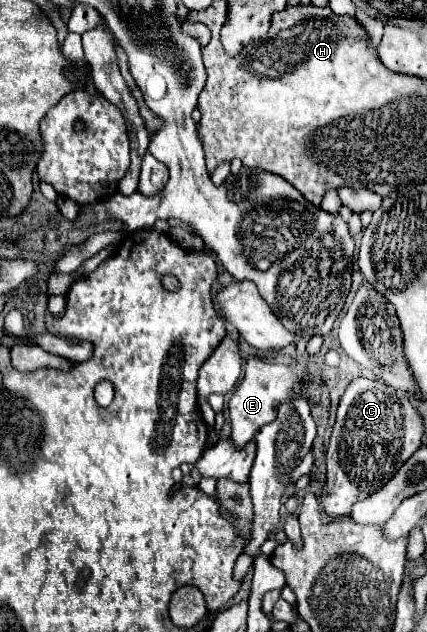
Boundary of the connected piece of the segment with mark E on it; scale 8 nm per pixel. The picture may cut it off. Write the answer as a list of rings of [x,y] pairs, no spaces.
[[[312,356],[298,358],[290,366],[268,364],[268,362],[262,362],[258,358],[248,358],[246,370],[244,370],[244,380],[236,388],[236,392],[232,394],[230,404],[228,404],[230,422],[232,422],[230,440],[234,442],[234,448],[242,450],[264,424],[272,422],[276,418],[276,406],[280,402],[284,402],[290,392],[292,394],[300,394],[302,392],[304,396],[308,396],[310,402],[318,402],[320,386],[322,386],[320,370],[318,370],[318,364],[316,364],[316,360]]]

